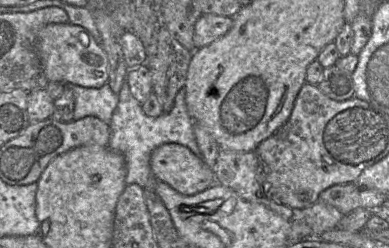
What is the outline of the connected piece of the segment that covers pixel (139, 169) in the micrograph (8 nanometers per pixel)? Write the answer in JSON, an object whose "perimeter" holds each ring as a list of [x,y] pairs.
{"perimeter":[[[127,80],[122,84],[119,93],[119,102],[112,114],[110,123],[109,148],[123,155],[126,164],[126,185],[138,184],[142,188],[148,183],[151,168],[151,153],[158,146],[165,143],[177,143],[189,148],[195,155],[200,156],[196,138],[194,135],[194,122],[188,113],[185,102],[184,87],[177,93],[174,105],[169,112],[158,117],[149,117],[143,110],[141,103],[137,101],[128,86]]]}

